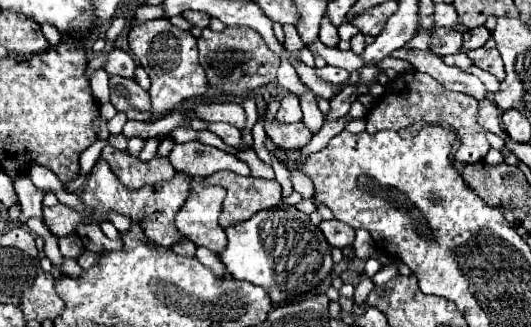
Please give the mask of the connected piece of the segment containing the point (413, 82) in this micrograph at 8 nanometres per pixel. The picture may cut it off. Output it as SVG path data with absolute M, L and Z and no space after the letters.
M410 67L402 75L398 75L394 81L386 85L384 95L380 101L368 111L366 115L366 131L368 133L378 133L382 129L402 129L414 123L424 123L424 125L442 125L450 127L456 131L460 139L460 147L456 151L456 161L458 163L480 163L486 153L490 151L490 143L486 139L486 129L478 125L478 113L480 105L474 97L450 91L442 87L436 79L432 79L426 73L420 73L416 67Z

